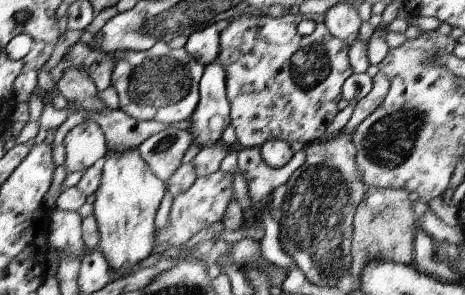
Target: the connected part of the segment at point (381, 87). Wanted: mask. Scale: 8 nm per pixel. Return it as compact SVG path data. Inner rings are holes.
M377 72L373 76L373 86L371 90L355 104L353 108L353 114L349 118L349 122L345 124L345 132L347 134L353 134L353 130L371 114L375 112L375 108L379 108L379 104L383 102L383 98L387 96L389 92L389 78L383 74L383 72Z

